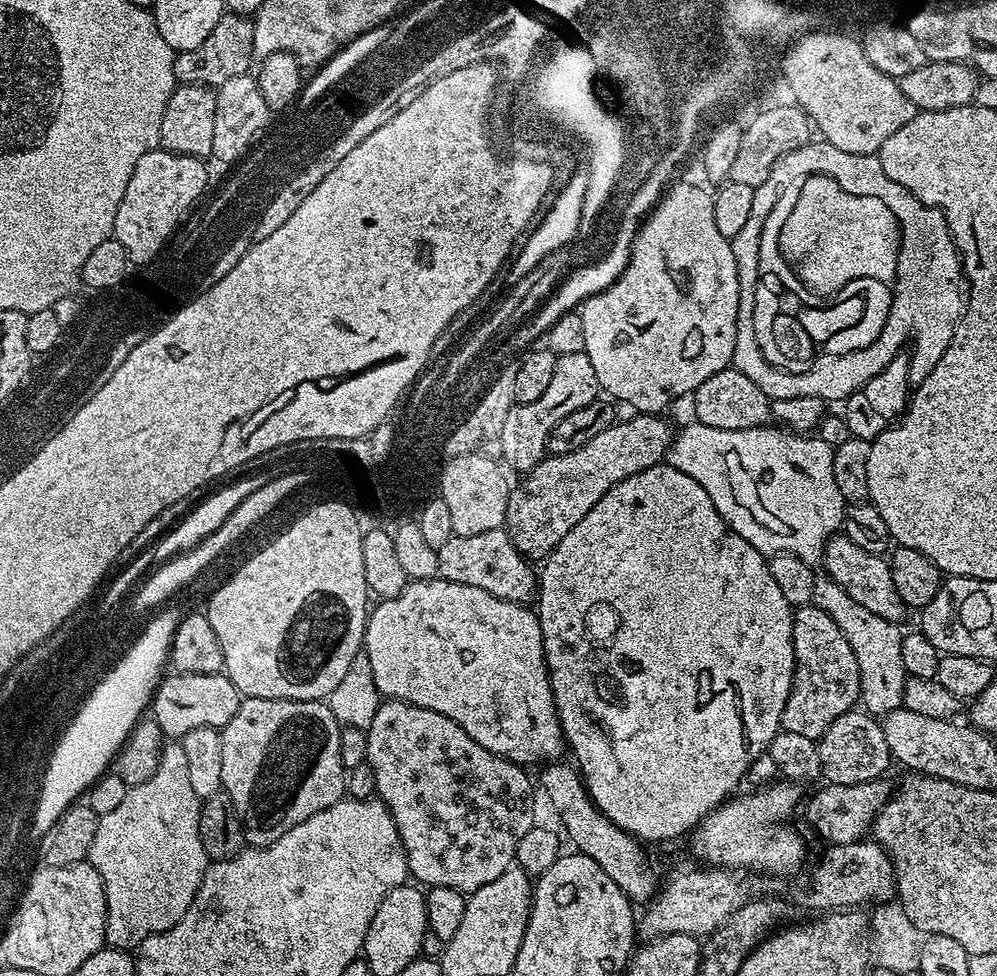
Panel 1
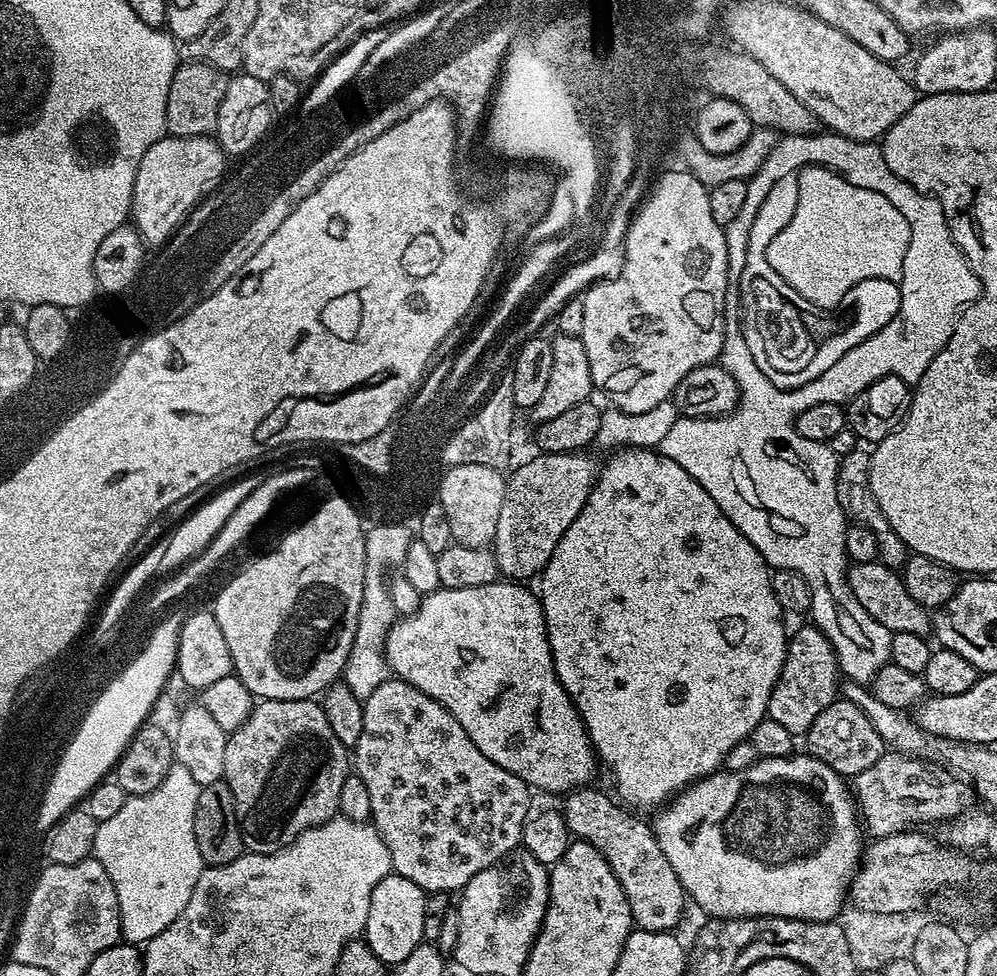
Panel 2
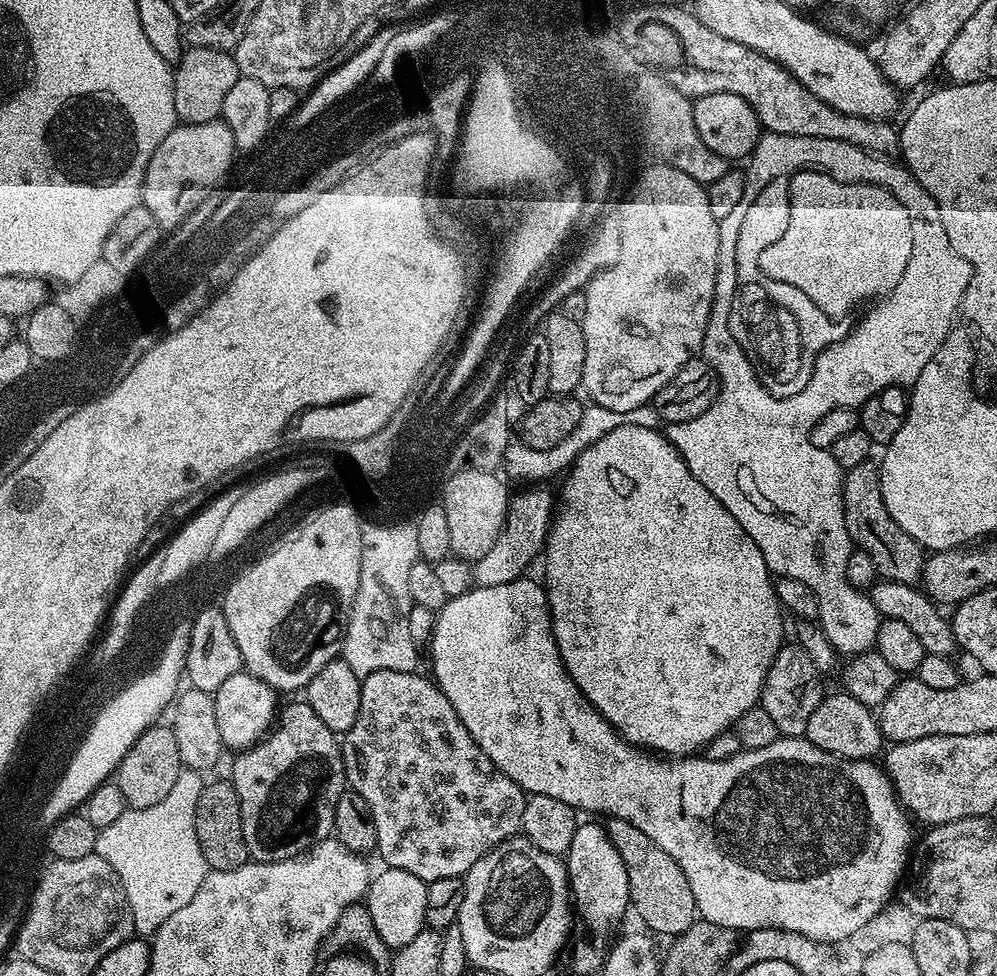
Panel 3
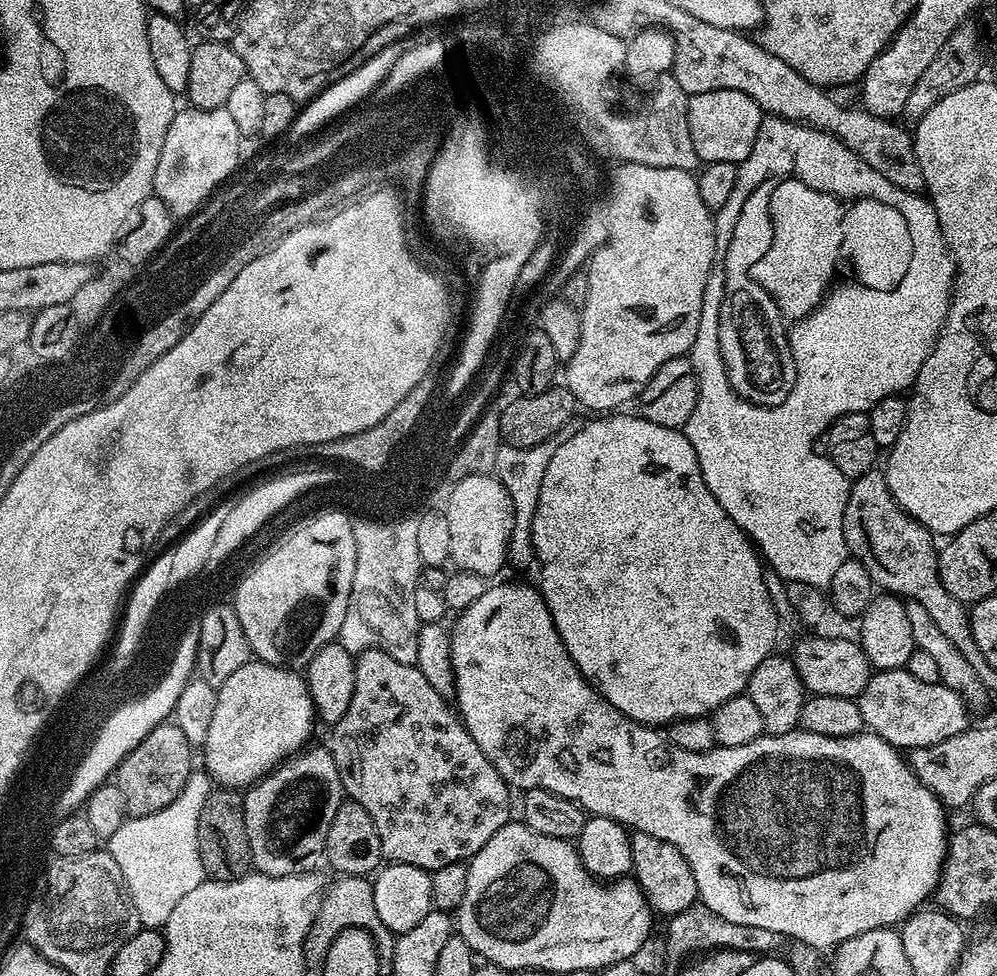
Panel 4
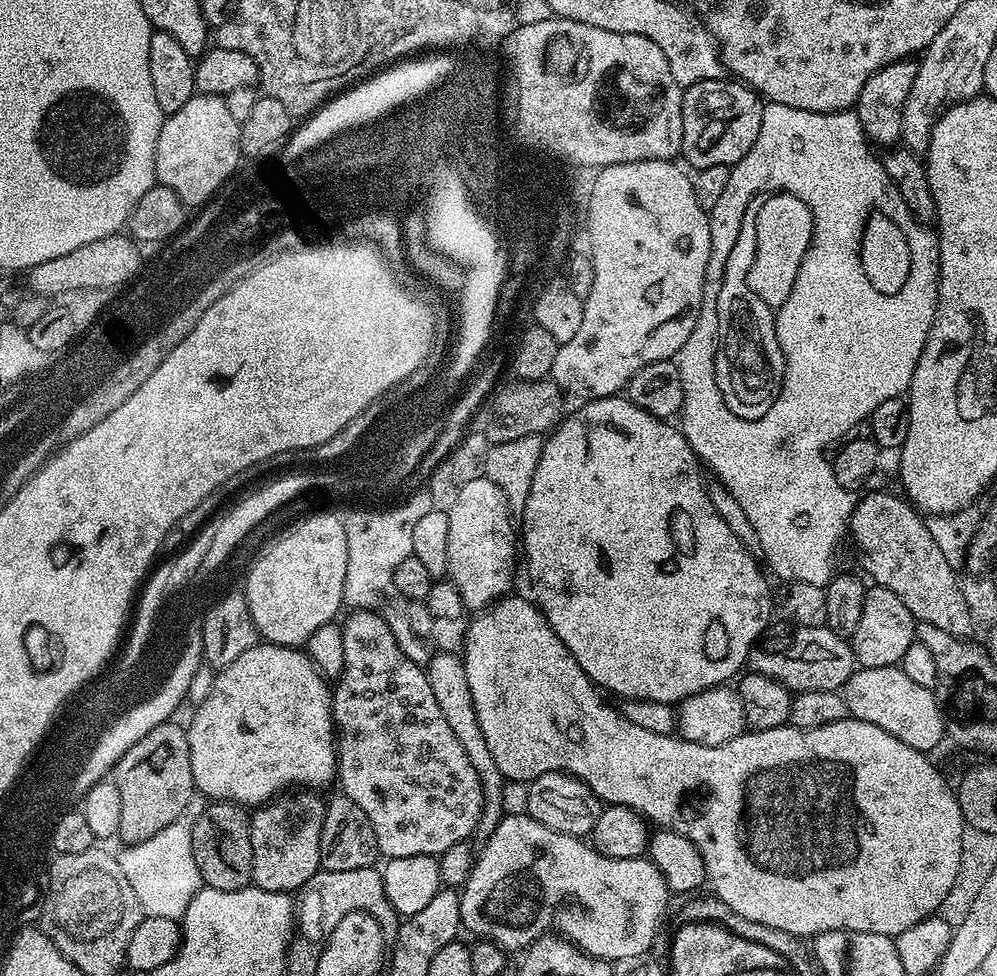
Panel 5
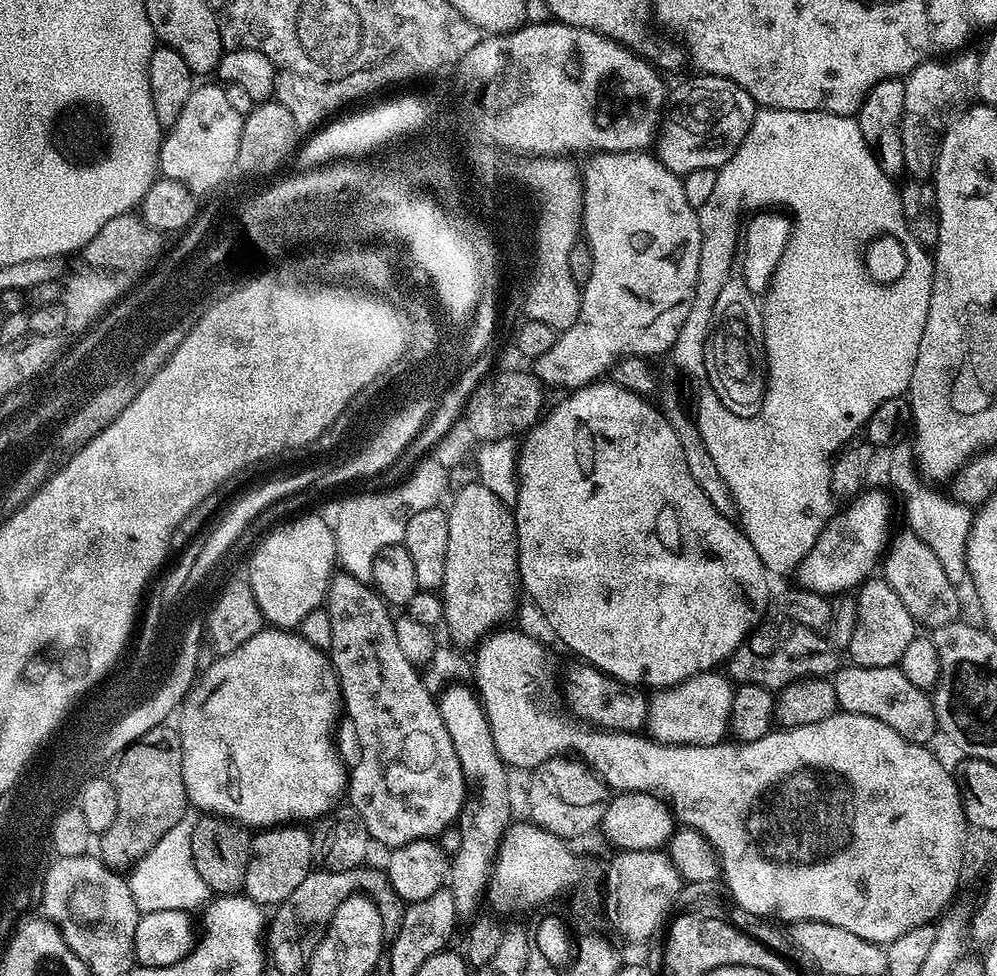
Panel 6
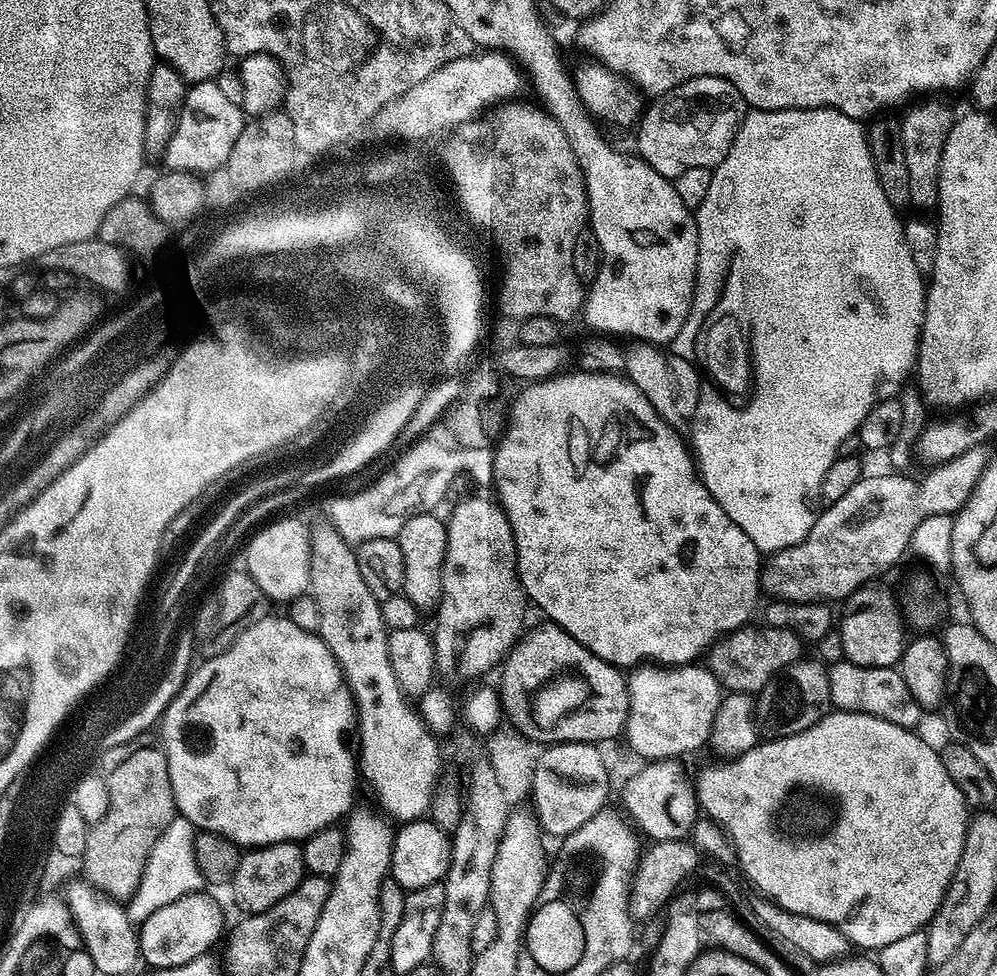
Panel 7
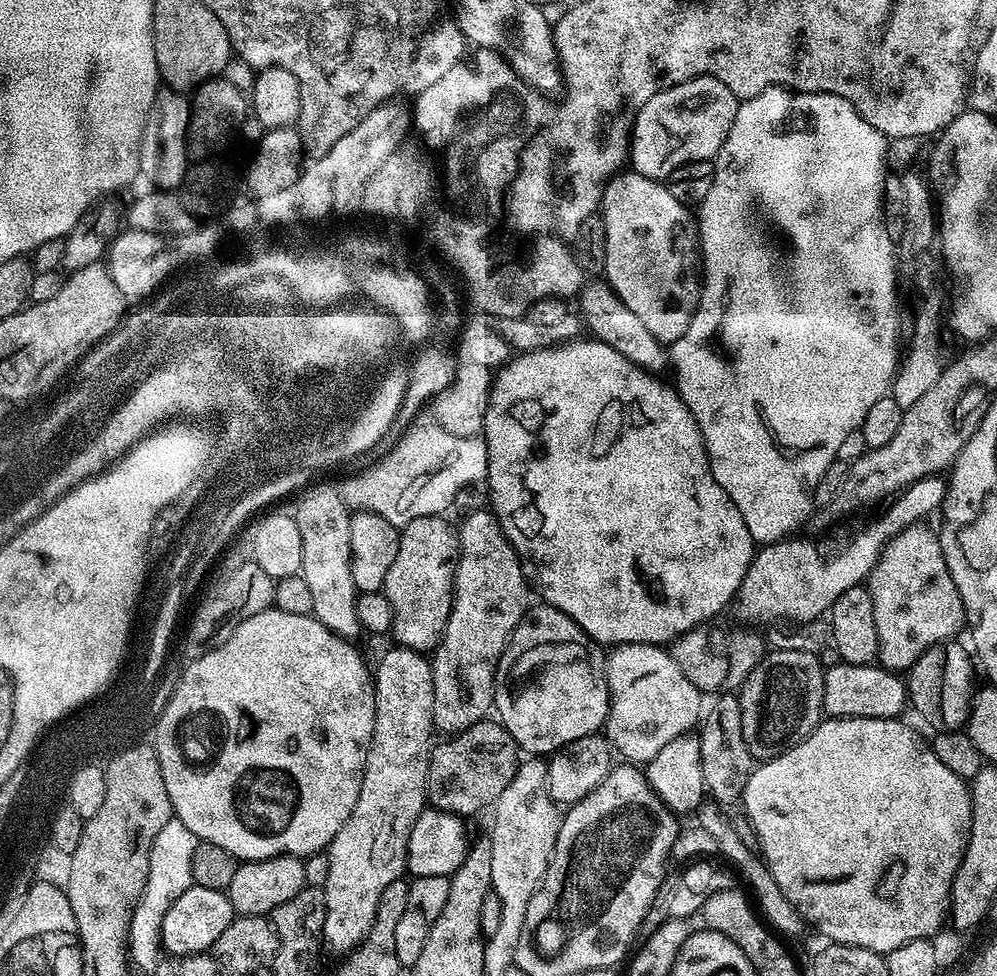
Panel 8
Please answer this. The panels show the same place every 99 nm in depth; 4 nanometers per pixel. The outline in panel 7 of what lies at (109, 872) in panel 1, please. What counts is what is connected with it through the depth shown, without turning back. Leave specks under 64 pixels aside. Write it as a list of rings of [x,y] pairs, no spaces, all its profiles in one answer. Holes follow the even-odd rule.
[[[177,818],[166,826],[162,838],[154,842],[154,850],[150,850],[150,858],[146,864],[142,882],[135,896],[127,901],[126,911],[132,923],[139,926],[150,919],[154,910],[162,910],[162,906],[170,906],[170,902],[178,902],[178,898],[189,896],[191,892],[199,892],[206,881],[196,861],[197,829],[183,818]]]

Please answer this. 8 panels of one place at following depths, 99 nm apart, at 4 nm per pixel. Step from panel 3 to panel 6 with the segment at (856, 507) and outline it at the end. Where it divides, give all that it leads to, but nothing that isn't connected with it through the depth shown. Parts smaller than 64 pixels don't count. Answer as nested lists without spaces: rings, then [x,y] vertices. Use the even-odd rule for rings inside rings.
[[[907,530],[898,532],[891,537],[890,547],[882,560],[883,580],[892,587],[894,594],[898,594],[898,598],[902,598],[906,610],[910,610],[912,619],[921,629],[931,630],[942,622],[957,619],[960,615],[958,597],[954,595],[954,586],[950,586],[942,571],[942,562],[938,562],[938,558],[930,550],[930,546],[922,542],[922,538]]]

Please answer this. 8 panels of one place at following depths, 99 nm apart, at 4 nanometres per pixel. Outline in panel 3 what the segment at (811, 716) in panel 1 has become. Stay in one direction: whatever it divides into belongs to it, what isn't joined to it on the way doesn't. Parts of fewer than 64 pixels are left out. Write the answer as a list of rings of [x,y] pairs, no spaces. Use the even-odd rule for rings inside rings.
[[[785,642],[780,645],[778,654],[766,674],[766,682],[760,691],[759,707],[770,714],[777,733],[780,736],[804,736],[806,722],[810,722],[810,714],[818,710],[820,701],[826,695],[821,672],[817,670],[806,650],[796,642]]]

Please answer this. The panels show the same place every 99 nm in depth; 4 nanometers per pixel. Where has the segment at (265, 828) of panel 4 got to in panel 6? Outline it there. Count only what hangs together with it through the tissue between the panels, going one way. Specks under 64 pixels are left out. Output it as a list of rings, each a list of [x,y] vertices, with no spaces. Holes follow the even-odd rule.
[[[277,826],[257,831],[252,838],[252,857],[246,866],[243,895],[255,904],[275,906],[290,898],[313,868],[312,833],[307,827]]]

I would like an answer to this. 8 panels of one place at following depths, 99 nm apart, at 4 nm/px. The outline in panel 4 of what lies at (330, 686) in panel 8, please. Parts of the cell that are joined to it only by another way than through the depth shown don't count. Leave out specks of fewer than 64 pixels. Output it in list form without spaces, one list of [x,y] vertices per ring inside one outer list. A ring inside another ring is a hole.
[[[253,658],[246,666],[234,670],[226,682],[222,682],[222,686],[216,689],[216,696],[217,705],[214,706],[214,716],[202,752],[203,767],[217,785],[233,790],[247,789],[311,741],[308,739],[312,736],[312,720],[317,719],[316,708],[308,693],[308,681],[299,671]]]

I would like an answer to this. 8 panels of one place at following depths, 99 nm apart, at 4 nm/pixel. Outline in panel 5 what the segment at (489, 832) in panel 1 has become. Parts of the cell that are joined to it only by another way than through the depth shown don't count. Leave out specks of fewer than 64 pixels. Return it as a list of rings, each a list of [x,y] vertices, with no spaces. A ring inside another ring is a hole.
[[[352,610],[347,613],[348,621],[343,621],[342,627],[342,658],[344,659],[344,674],[335,681],[332,692],[332,722],[338,733],[338,784],[341,784],[343,795],[349,796],[358,807],[370,818],[370,826],[374,826],[376,847],[381,857],[414,858],[415,856],[434,856],[439,858],[450,846],[464,841],[471,841],[472,831],[475,833],[480,826],[480,815],[484,809],[484,787],[480,784],[474,766],[470,766],[470,758],[466,750],[462,750],[462,742],[454,738],[454,730],[446,723],[446,718],[434,699],[434,690],[430,690],[427,671],[416,664],[398,646],[390,626],[379,612],[367,610]]]

